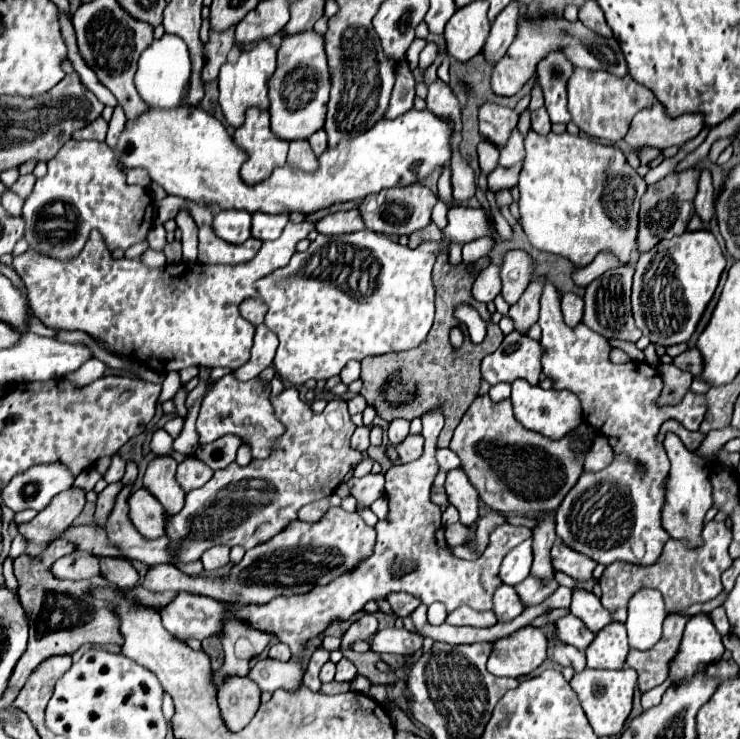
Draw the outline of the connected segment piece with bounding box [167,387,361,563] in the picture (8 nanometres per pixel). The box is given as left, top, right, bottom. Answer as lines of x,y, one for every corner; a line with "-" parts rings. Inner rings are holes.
285,387
277,397
271,399
271,403
279,421
283,421
287,427
287,431
279,437
271,459
251,461
247,467
231,463
229,467
215,471
207,485
187,493
181,515
167,523
171,551
175,551
183,563
197,561
203,551
213,545
241,545
251,549
255,545
267,543
297,519
297,511
303,505
331,495
349,475
349,471
359,465
359,451
349,449
349,439
355,431
355,425
345,399
331,399
325,411
317,415
300,399
295,387
-
305,463
307,477
299,475
301,465

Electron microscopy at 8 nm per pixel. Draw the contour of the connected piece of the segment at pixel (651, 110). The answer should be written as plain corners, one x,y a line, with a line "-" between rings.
659,101
651,107
639,111
633,117
631,129
627,133
627,143
639,151
643,147
655,147
659,151
669,147
683,147
687,141
695,139
703,127
703,115
683,115
677,119
667,117

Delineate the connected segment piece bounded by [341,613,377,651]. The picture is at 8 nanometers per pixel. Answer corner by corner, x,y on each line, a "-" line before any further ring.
363,615
359,621
355,621
351,627
349,627
349,631
343,635
343,639
341,639
341,649
349,649
349,645
353,643
353,641
367,641
367,639
371,639
371,635
375,635
375,631
377,631
377,619
375,619
375,615

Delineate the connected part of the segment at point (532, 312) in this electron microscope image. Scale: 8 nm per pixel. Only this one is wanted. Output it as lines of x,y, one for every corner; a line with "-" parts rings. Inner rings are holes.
533,281
525,293
521,295
521,299
511,305
509,317
513,321
515,331
519,331
521,335
527,335
527,331
531,329
533,323
537,323
537,313
539,313
539,295
541,295
541,285
537,281

